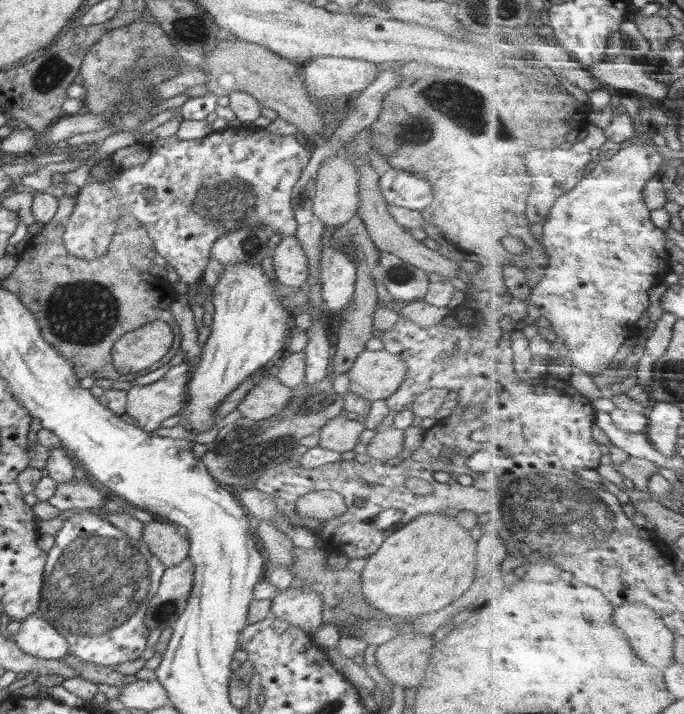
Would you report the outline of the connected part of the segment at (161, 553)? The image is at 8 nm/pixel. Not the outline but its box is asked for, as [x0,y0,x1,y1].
[144,518,189,568]

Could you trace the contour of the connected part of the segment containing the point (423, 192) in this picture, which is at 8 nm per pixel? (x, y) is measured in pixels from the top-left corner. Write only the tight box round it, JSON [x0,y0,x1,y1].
[378,168,437,211]

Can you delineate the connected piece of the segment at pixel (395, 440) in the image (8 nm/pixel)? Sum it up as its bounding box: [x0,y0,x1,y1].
[367,426,405,462]

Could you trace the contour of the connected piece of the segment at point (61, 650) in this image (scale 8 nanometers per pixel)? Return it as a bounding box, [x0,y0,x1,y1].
[12,615,69,660]

